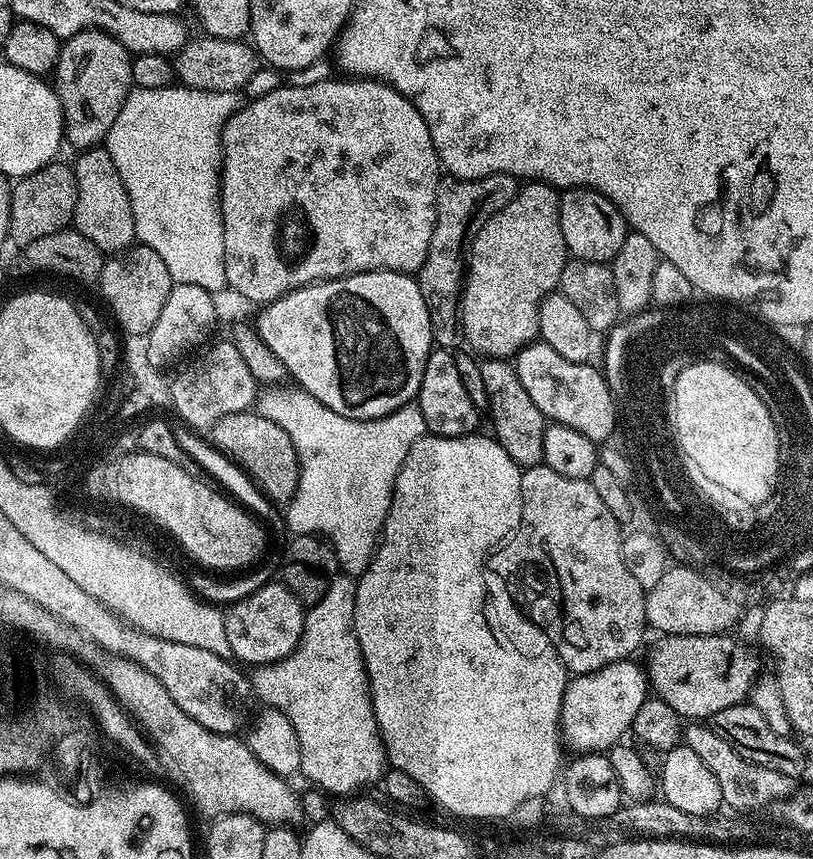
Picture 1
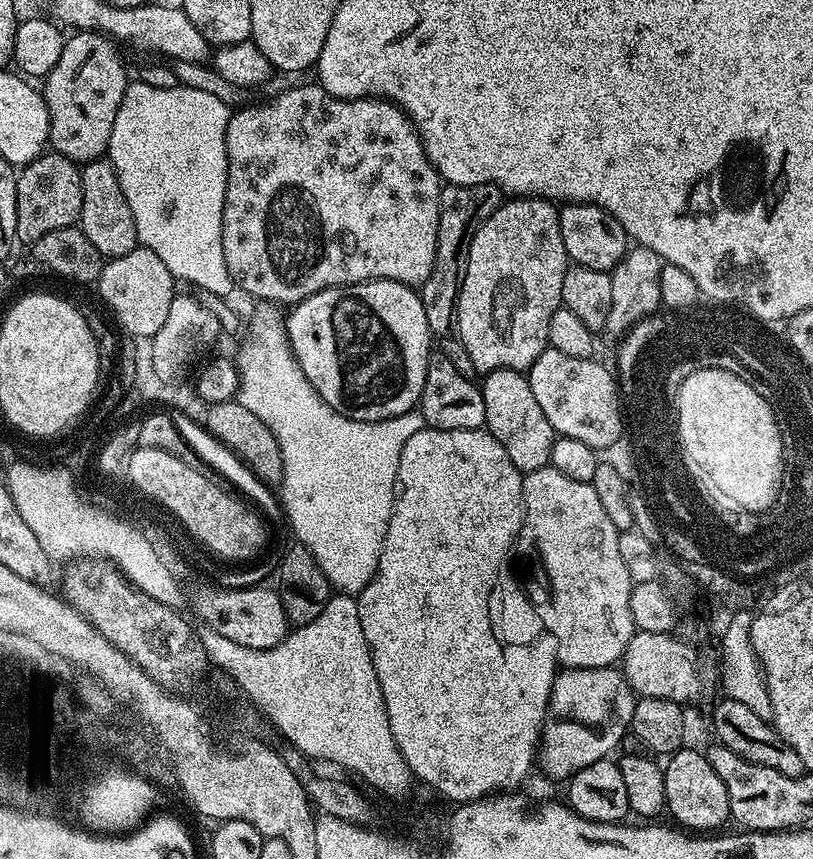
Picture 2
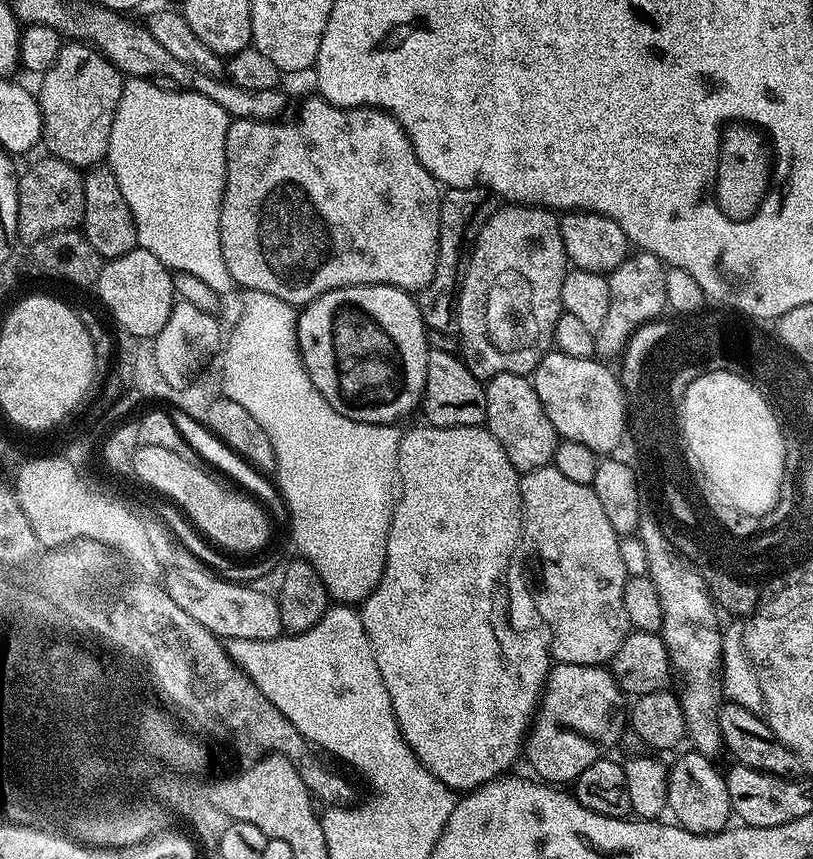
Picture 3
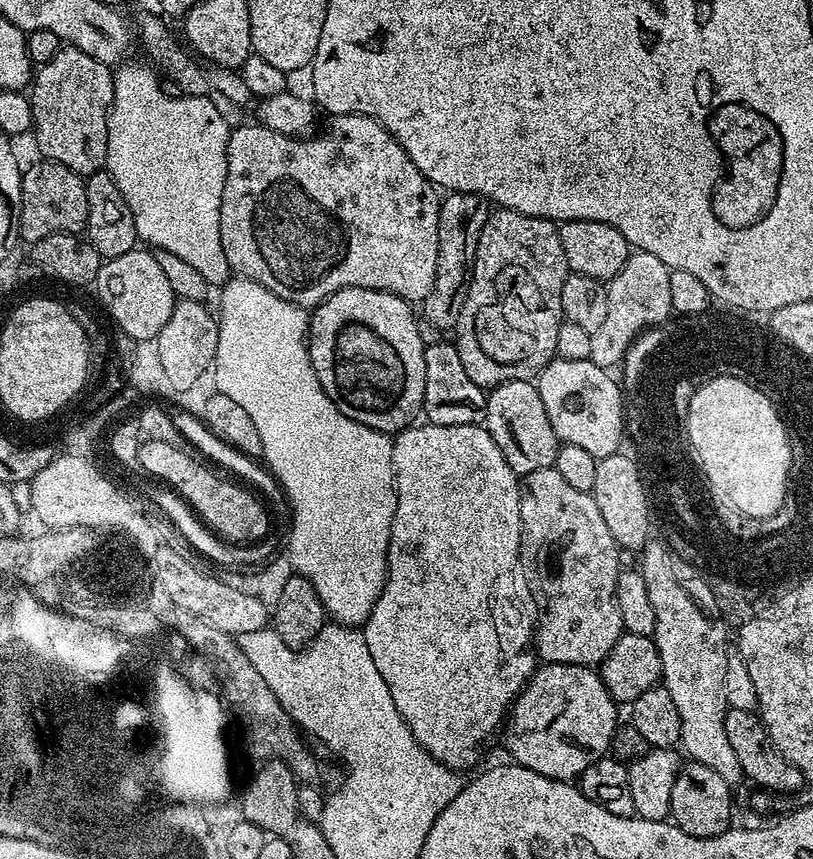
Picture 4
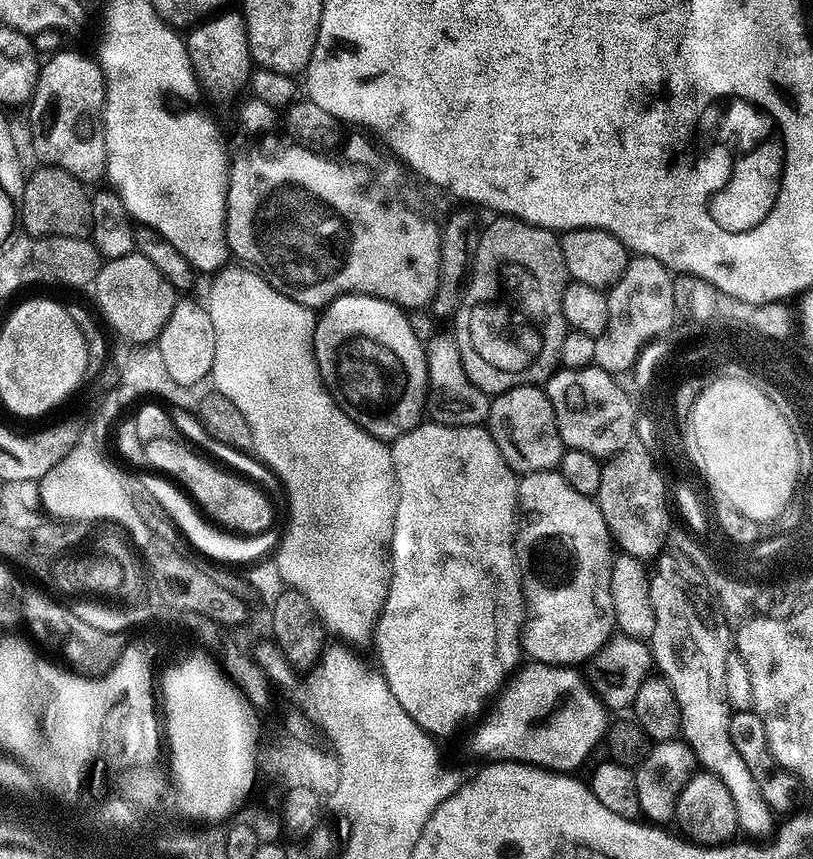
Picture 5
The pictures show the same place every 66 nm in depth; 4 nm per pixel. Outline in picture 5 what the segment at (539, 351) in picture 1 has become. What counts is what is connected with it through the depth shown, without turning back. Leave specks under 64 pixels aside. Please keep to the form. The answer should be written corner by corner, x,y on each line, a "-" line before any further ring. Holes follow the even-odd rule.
595,366
591,368
561,367
546,381
546,391
554,406
558,434
565,449
586,450
601,458
611,458
633,443
635,433
634,400
616,384
613,373

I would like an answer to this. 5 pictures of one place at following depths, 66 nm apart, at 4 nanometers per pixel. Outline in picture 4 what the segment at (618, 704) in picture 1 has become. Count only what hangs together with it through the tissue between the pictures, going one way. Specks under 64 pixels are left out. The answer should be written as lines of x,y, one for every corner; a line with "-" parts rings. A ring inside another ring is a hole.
545,664
529,675
527,684
510,705
506,716
508,729
504,732
504,744
513,761
551,780
575,781
593,760
603,757
611,749
612,739
618,727
618,705
606,690
599,671
582,664

